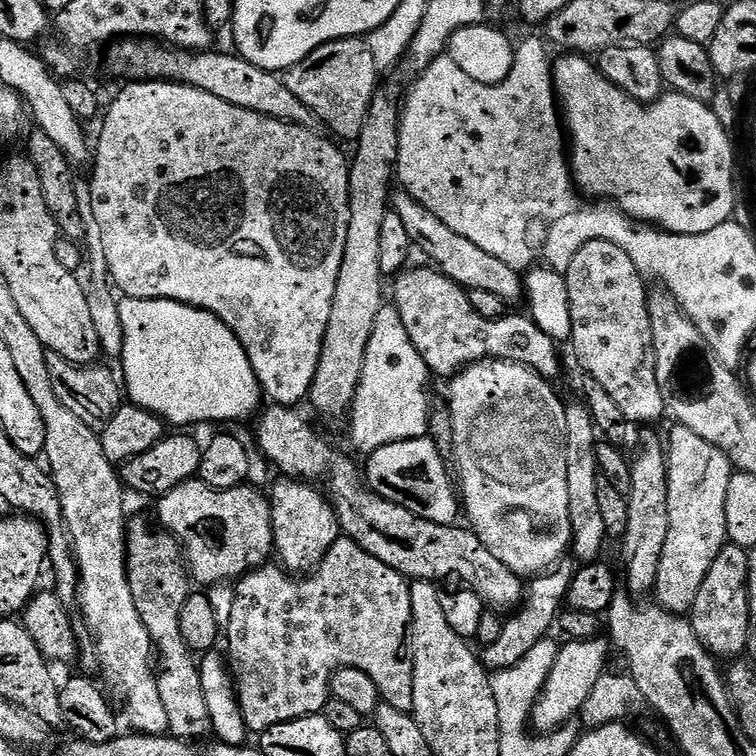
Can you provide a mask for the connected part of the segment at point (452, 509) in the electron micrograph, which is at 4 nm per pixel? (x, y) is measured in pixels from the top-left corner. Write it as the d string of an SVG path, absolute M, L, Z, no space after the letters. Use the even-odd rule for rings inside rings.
M432 438L403 440L382 446L367 457L366 483L372 491L382 498L410 510L410 514L418 514L418 518L426 518L439 524L457 523L456 515L462 512L462 504L458 499L454 480L448 477L448 468L436 449Z

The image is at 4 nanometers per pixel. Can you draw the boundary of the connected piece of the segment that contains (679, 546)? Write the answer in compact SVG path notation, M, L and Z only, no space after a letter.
M679 426L673 429L666 436L670 531L666 533L666 547L662 550L662 563L658 566L654 600L668 612L688 614L694 606L694 598L698 598L698 590L702 590L702 582L706 582L706 574L710 574L710 566L714 566L714 558L718 558L725 544L729 543L726 530L726 494L730 490L734 469L726 454L718 450L718 446L706 442L706 438L698 438L694 430Z

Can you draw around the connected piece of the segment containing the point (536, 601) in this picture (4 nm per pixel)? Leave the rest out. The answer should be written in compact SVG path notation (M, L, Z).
M561 562L555 568L535 577L527 585L526 595L519 608L507 617L502 634L490 645L479 649L478 655L489 673L495 674L502 670L510 670L510 666L518 666L540 640L549 635L548 632L557 623L562 605L568 599L568 587L572 585L573 565Z

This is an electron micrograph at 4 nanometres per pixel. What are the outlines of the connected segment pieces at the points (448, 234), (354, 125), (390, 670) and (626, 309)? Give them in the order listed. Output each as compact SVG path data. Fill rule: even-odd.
M403 190L393 191L390 197L391 211L402 218L402 226L406 226L406 234L413 245L416 244L429 256L431 263L446 278L453 280L455 284L464 285L468 290L490 290L490 294L498 294L509 306L516 306L516 303L525 299L524 276L516 273L511 263L502 258L494 258L486 250L482 250L470 238L450 230L442 218L430 214L428 210L415 200L411 194Z
M364 38L326 42L282 75L288 89L312 111L321 125L325 124L333 132L333 137L341 136L349 142L359 140L370 104L378 91L378 69Z
M341 538L338 542L334 542L334 546L330 546L326 558L322 558L320 565L312 572L299 576L269 562L264 567L256 568L240 577L235 581L234 589L234 610L231 611L230 622L226 627L226 640L228 636L226 659L236 686L236 700L240 704L242 718L246 722L249 733L263 734L266 730L270 730L282 722L323 713L332 691L332 674L339 668L362 670L362 674L366 674L374 681L374 686L378 686L383 703L394 706L394 710L399 712L411 712L414 706L412 611L410 610L410 584L401 572L386 566L386 562L378 562L378 558L374 558L374 554L366 554L366 550L362 550L362 546L358 546L354 541Z
M591 240L574 254L564 281L570 294L570 322L572 338L570 347L580 363L581 373L594 378L598 386L606 389L606 394L614 398L614 403L622 409L622 414L634 426L652 426L655 420L665 419L666 409L662 389L658 387L658 370L654 354L654 330L650 328L650 306L648 305L649 285L646 277L630 262L630 254L614 242Z

